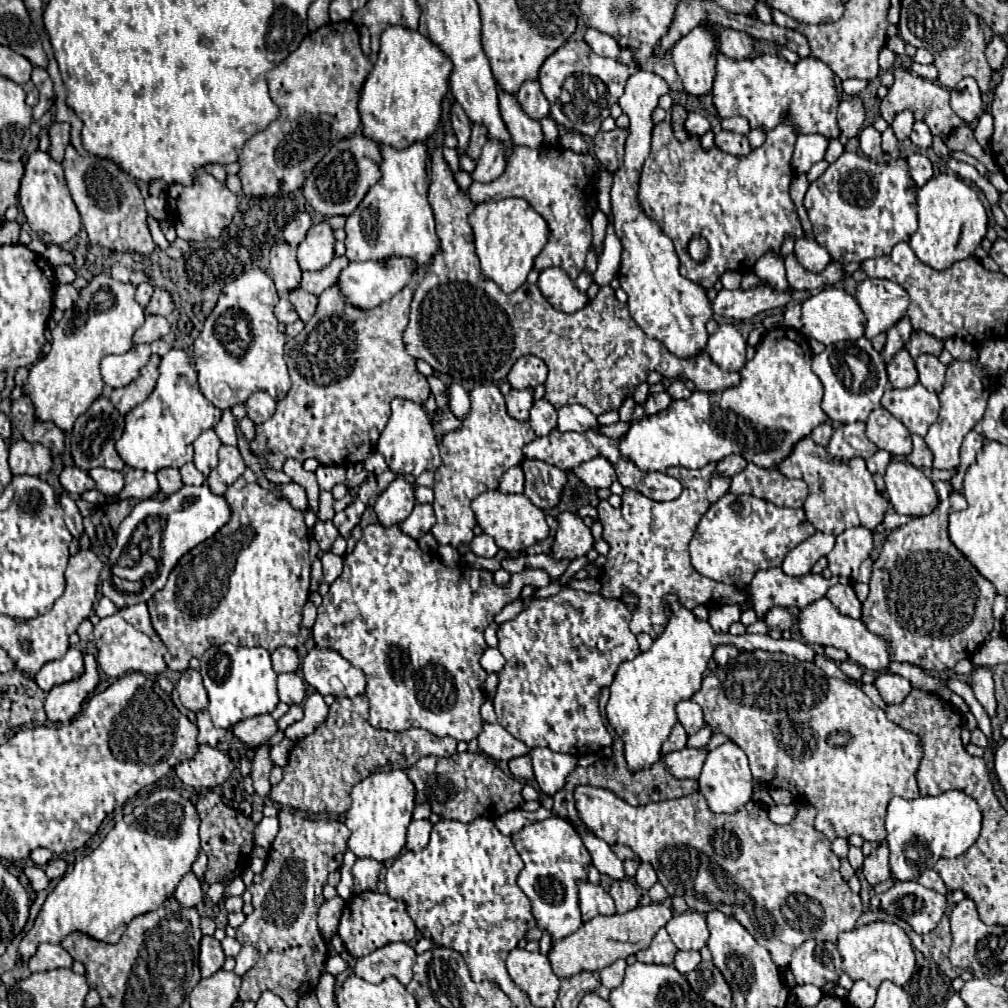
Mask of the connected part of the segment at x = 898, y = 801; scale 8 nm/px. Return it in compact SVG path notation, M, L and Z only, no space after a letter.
M948 790L940 796L920 796L916 800L904 800L900 796L894 796L888 804L888 816L886 816L886 830L888 830L888 846L890 846L890 872L896 880L918 880L918 876L924 870L934 868L938 858L956 858L962 852L966 852L980 834L980 822L982 814L980 808L972 798L968 798L960 790Z

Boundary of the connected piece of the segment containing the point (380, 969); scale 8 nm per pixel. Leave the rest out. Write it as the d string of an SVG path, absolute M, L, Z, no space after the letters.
M394 942L374 950L368 956L356 958L354 974L372 984L380 984L382 978L394 976L406 986L412 980L414 960L416 952L412 946L408 946L406 942Z

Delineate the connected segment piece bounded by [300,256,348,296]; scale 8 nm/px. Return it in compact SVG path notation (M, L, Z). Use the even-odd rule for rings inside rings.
M344 256L340 258L334 258L324 270L318 270L318 272L304 272L302 274L302 282L300 282L300 288L314 294L314 296L320 296L328 286L332 286L338 278L338 272L342 268L348 266L348 260Z

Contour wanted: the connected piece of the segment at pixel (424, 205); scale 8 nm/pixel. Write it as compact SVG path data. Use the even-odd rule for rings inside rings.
M422 142L396 150L380 146L384 162L382 178L368 190L360 206L346 218L346 258L350 262L386 262L390 258L412 258L416 274L440 252L440 240L434 228L434 214L428 204L428 152Z

